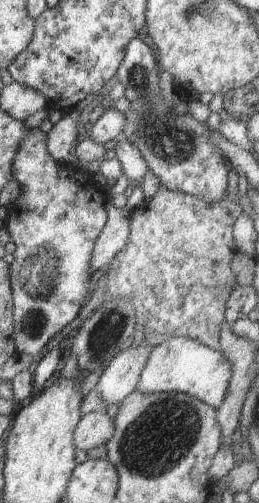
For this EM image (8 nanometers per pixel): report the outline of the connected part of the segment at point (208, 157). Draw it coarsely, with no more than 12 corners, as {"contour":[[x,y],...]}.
{"contour":[[138,36],[116,80],[123,138],[160,187],[218,202],[224,154],[208,123],[172,112]]}

